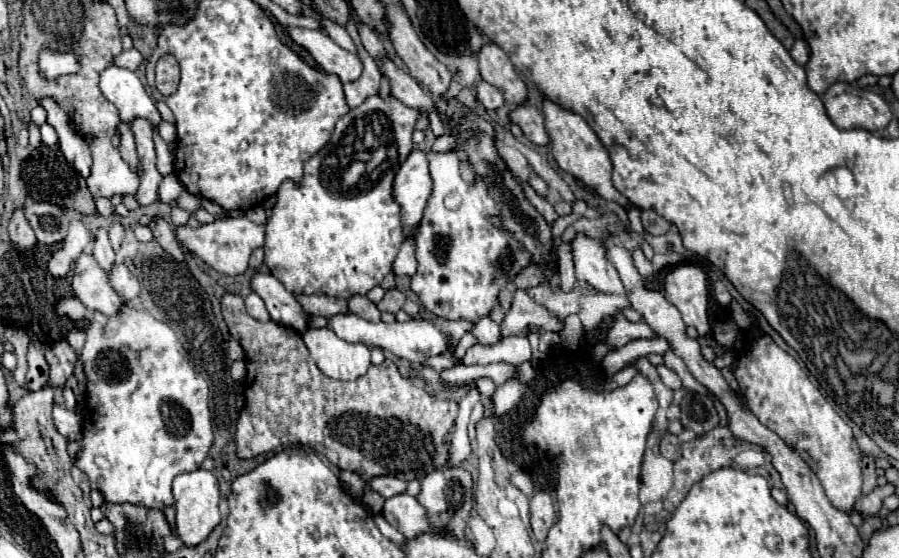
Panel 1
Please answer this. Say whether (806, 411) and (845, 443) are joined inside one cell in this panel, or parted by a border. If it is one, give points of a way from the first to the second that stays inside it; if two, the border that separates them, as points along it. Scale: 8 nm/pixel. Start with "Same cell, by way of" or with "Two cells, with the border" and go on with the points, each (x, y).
Same cell, by way of (810, 429), (834, 441)

